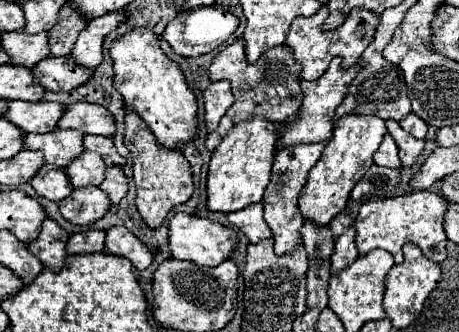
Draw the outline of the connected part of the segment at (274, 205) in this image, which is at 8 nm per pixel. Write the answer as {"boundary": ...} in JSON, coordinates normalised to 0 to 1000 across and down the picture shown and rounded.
{"boundary":[[[706,431],[654,437],[654,443],[641,437],[641,443],[627,443],[627,449],[606,449],[601,455],[593,533],[588,533],[588,551],[584,551],[575,599],[571,599],[571,611],[575,611],[575,660],[580,660],[584,684],[593,690],[597,762],[601,768],[627,768],[627,762],[645,756],[645,744],[658,732],[654,690],[662,678],[662,660],[658,660],[658,648],[649,636],[649,587],[662,569],[662,551],[671,539],[671,515],[697,479],[702,449],[706,449]]]}

